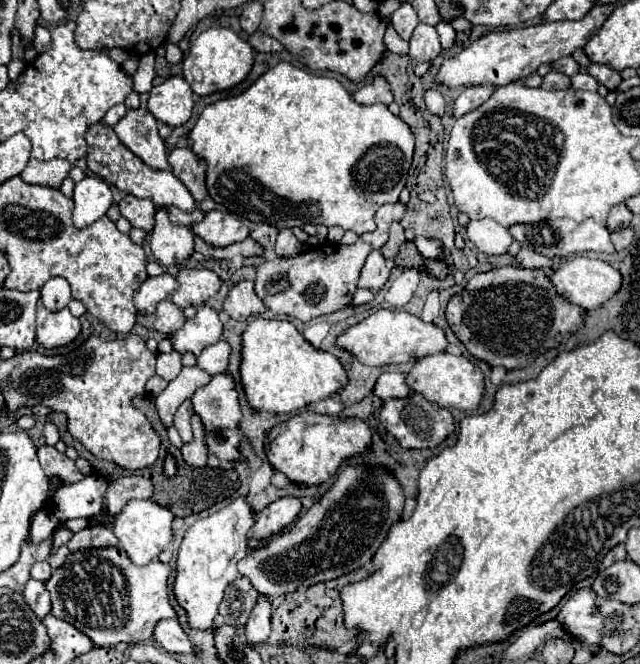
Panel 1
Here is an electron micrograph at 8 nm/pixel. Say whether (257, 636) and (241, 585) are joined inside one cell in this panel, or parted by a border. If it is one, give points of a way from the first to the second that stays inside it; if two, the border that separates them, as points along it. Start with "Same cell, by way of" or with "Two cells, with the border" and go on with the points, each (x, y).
Two cells, with the border (242, 629), (244, 626), (246, 626), (248, 618), (251, 616), (252, 610), (256, 607), (257, 601), (259, 600), (259, 595)

